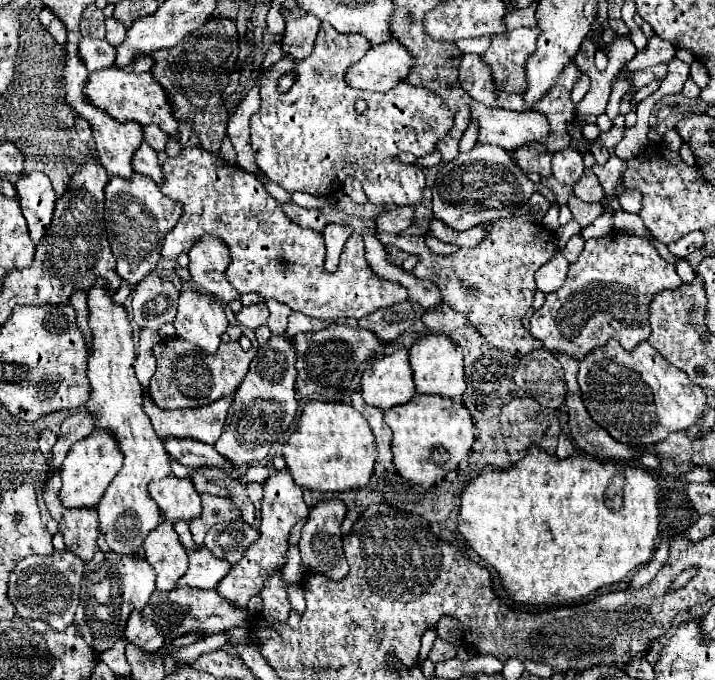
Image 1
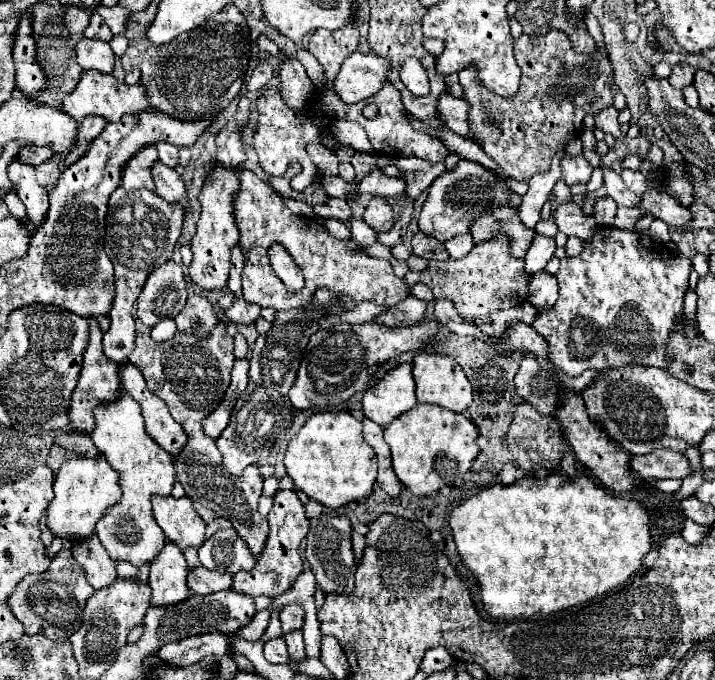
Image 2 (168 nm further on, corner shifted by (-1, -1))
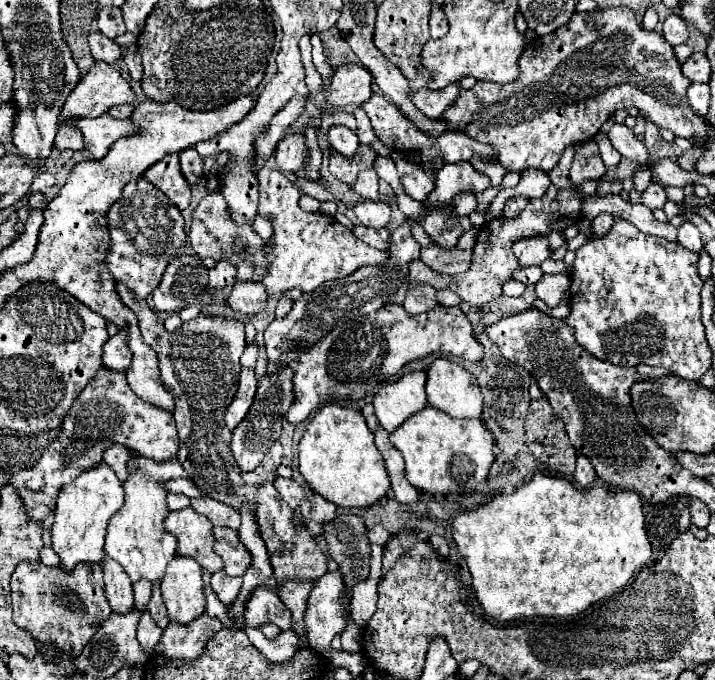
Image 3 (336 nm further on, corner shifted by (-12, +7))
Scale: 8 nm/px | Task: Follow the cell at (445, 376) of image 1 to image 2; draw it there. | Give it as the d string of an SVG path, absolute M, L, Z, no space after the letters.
M417 354L413 360L413 378L417 384L417 400L419 404L435 404L447 408L451 412L463 412L473 402L473 388L463 374L463 368L451 356L437 354Z

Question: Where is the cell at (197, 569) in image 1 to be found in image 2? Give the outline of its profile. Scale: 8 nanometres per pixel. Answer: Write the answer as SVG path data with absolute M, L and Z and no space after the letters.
M203 566L195 568L189 572L189 592L191 594L213 594L213 592L221 592L221 590L229 590L233 584L233 576L229 574L219 574L219 572L211 572Z

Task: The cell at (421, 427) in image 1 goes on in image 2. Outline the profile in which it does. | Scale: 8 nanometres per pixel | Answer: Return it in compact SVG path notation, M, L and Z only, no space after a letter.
M417 404L385 428L385 442L391 448L393 470L399 482L415 496L427 496L443 486L461 486L463 476L479 454L477 426L463 414L445 408Z

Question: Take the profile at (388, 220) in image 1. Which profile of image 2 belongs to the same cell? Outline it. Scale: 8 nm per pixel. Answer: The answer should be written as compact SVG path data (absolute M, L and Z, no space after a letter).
M373 198L363 212L363 222L375 232L387 232L393 226L393 210L383 198Z

